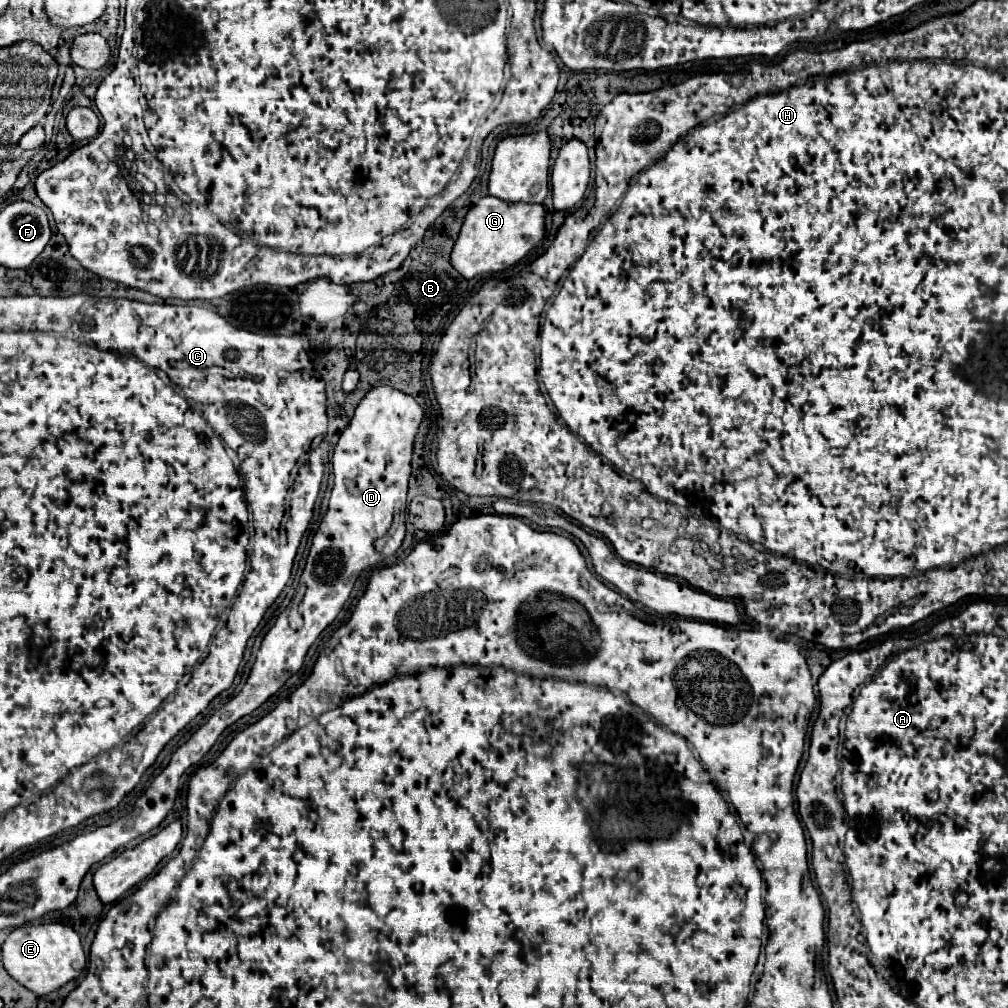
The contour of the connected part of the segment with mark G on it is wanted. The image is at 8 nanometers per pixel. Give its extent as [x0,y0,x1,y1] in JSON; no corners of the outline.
[450,196,546,278]

